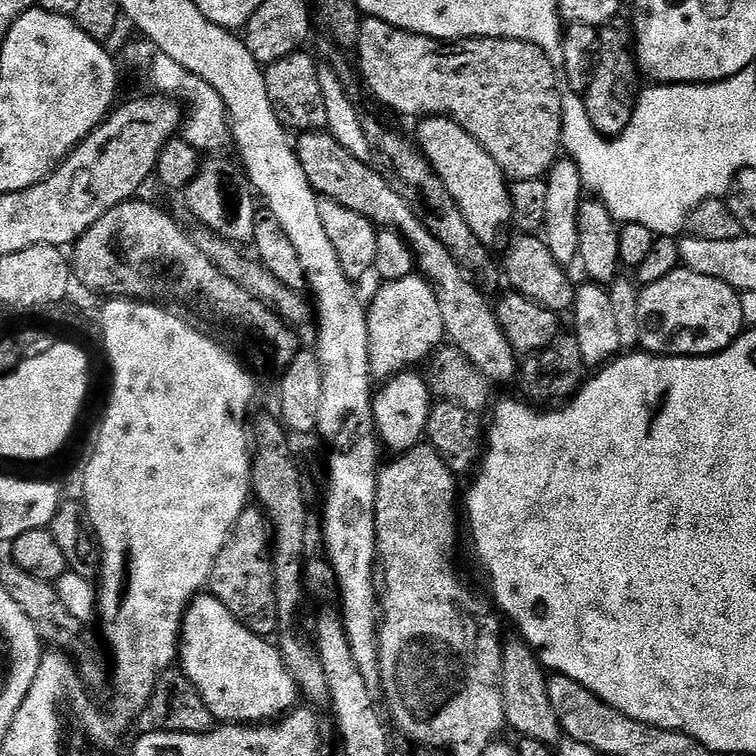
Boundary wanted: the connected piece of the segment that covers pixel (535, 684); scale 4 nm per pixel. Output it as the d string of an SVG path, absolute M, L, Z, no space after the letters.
M513 638L504 644L504 719L509 729L513 728L520 738L538 738L543 744L556 746L562 739L562 729L558 714L554 714L554 706L550 702L548 693L549 673L540 659L537 658L532 647L519 638Z

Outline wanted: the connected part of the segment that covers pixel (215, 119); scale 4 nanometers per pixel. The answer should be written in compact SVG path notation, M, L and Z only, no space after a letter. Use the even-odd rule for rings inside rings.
M136 38L125 50L124 56L134 71L140 71L148 79L148 84L152 87L149 89L153 93L179 98L186 105L186 115L182 120L182 138L191 148L195 148L201 154L216 154L232 144L232 129L228 111L222 102L222 94L218 94L218 90L214 90L210 82L202 82L198 74L190 74L186 66L178 66L174 58L162 54L158 46L143 38Z

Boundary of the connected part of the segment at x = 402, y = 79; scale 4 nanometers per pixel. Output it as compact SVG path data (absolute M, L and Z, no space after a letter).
M373 16L361 19L360 33L358 34L358 42L354 49L355 59L358 61L358 72L368 83L368 88L385 104L388 108L393 108L396 112L401 112L404 116L416 116L415 118L423 118L425 116L449 116L454 122L458 122L458 126L465 128L469 134L474 137L481 146L486 150L486 154L490 154L490 158L494 158L494 162L498 162L498 166L504 171L505 177L509 181L513 180L539 180L547 177L548 171L556 165L558 157L562 152L562 141L564 138L564 115L562 114L562 92L556 89L556 72L557 65L550 62L550 58L546 58L546 54L538 46L534 46L528 40L509 40L507 38L499 40L498 38L490 38L489 36L481 36L475 40L435 40L429 36L422 34L414 34L407 32L401 28L390 26L386 22L382 22Z

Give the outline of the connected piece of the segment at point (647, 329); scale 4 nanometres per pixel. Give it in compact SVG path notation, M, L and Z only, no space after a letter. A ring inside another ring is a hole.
M683 266L675 268L670 274L666 274L666 278L639 289L639 347L658 356L712 356L715 352L726 350L746 328L740 297L741 293L718 278L692 272Z

